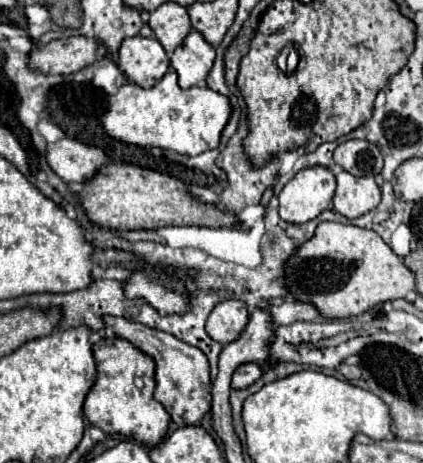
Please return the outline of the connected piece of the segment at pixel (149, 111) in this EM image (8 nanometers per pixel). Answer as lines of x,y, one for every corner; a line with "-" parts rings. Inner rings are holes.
170,68
164,78
152,88
140,88
136,84
120,86
116,96
108,98
108,110
102,116
104,130
122,142
136,146
160,146
186,156
198,156
206,150
218,148
222,130
232,116
230,100
224,94
210,90
208,86
180,88
178,74

